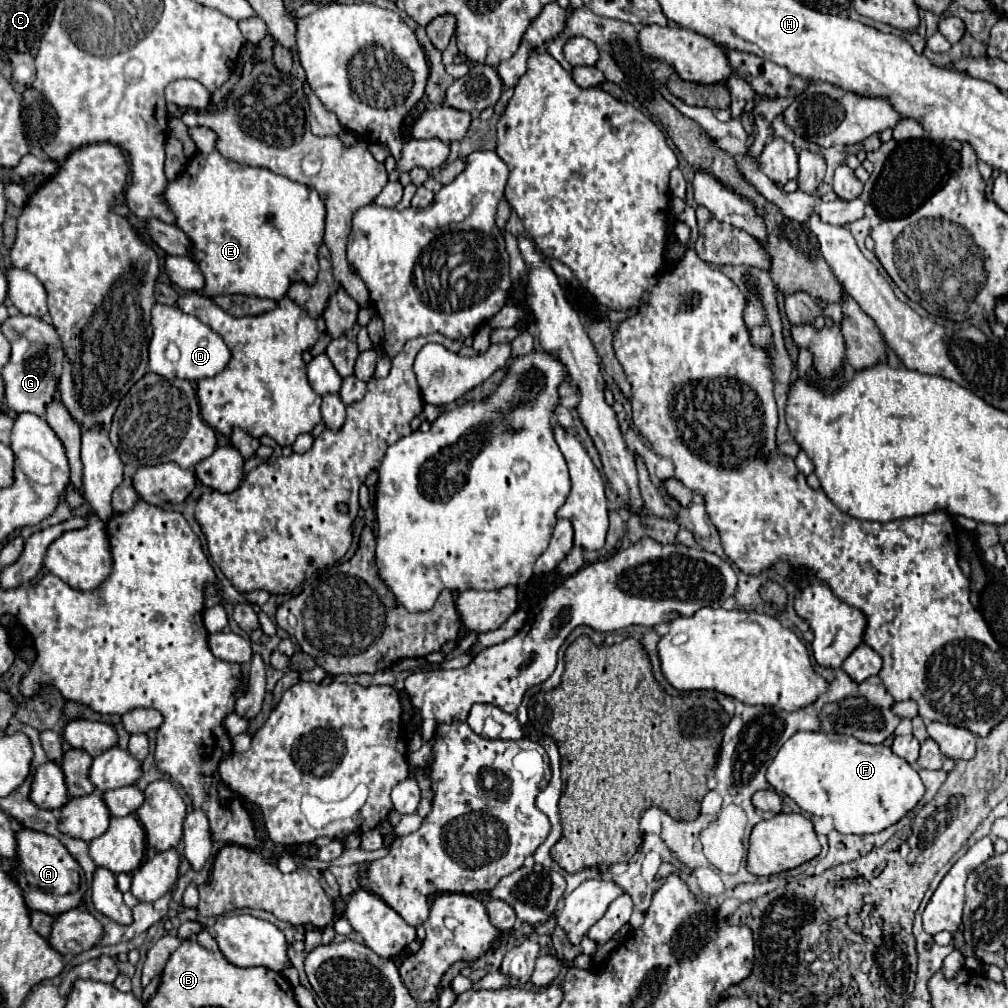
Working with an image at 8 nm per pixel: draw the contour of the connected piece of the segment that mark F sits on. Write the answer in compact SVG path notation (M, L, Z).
M798 731L794 733L778 751L774 761L766 771L766 781L776 793L788 795L796 801L796 805L818 817L832 817L836 831L844 835L870 835L880 833L892 825L896 825L908 811L912 811L920 799L924 797L924 783L918 771L892 753L886 745L866 745L854 737L826 731Z

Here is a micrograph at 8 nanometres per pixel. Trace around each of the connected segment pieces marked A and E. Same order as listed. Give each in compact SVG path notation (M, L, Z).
M20 829L18 839L18 867L14 871L18 885L24 889L26 905L32 911L42 911L52 917L58 917L80 905L86 893L86 879L82 867L66 851L66 847L52 835L38 833L32 829Z
M190 129L190 135L198 147L196 155L188 159L186 167L184 167L184 173L176 179L176 181L170 181L166 191L164 191L164 199L166 203L170 205L170 209L174 211L176 215L176 225L190 237L192 245L194 245L194 261L198 263L198 267L202 269L204 273L204 279L206 279L206 289L204 289L204 295L208 297L214 297L214 295L224 295L224 293L242 293L242 295L254 295L254 297L266 297L266 299L272 299L272 301L278 301L286 295L288 287L296 281L316 281L316 273L318 273L318 247L322 245L322 235L324 235L324 201L320 199L320 195L316 193L316 189L308 187L308 185L302 185L302 183L296 183L296 181L290 181L288 177L282 177L282 175L276 175L272 173L270 169L262 169L262 167L248 167L248 165L240 165L236 161L226 161L220 153L216 153L214 149L214 141L216 141L216 135L210 131L210 129Z

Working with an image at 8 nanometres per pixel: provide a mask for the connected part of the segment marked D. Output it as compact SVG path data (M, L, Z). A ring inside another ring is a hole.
M156 305L152 309L152 325L154 325L154 335L150 341L150 371L164 377L164 379L186 379L186 381L200 381L204 377L214 377L218 375L230 361L230 349L226 347L224 339L214 333L208 325L198 321L192 315L182 313L176 307L168 305ZM168 343L176 343L180 349L180 359L178 361L168 361L164 355L164 349Z

